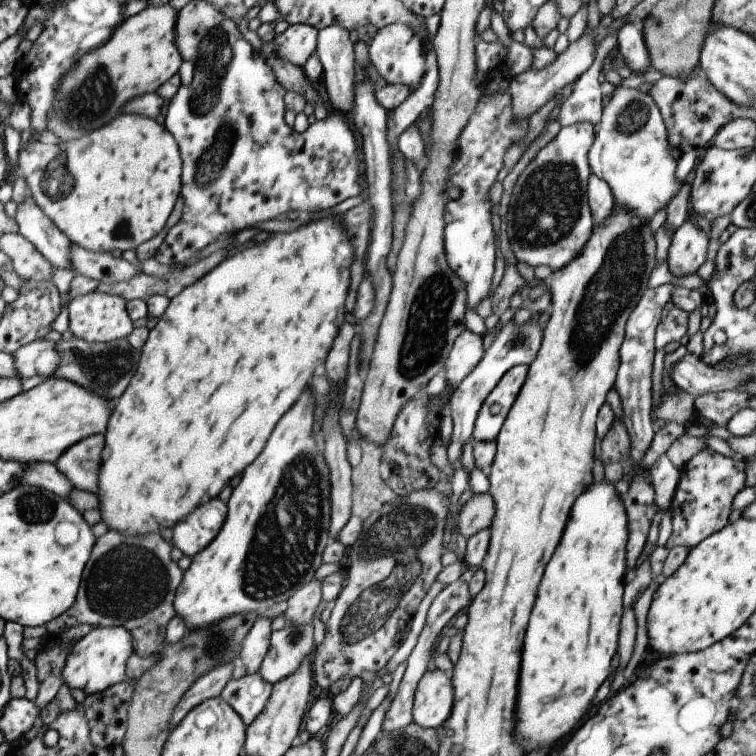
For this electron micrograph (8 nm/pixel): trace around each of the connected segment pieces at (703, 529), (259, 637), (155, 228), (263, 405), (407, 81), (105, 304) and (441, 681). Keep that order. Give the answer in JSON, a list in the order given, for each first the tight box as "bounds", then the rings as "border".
[{"bounds":[665,447,745,550],"border":[[[708,447],[699,450],[680,470],[668,506],[672,531],[665,547],[684,546],[691,550],[698,542],[726,526],[733,509],[733,498],[745,487],[744,476],[743,460],[717,455]]]},{"bounds":[238,617,272,674],"border":[[[268,617],[255,619],[249,632],[242,640],[238,664],[245,666],[246,674],[256,672],[263,655],[267,652],[270,634],[272,633],[269,627],[271,621]]]},{"bounds":[16,114,181,252],"border":[[[123,114],[79,140],[27,141],[20,146],[16,159],[17,173],[25,180],[28,192],[43,214],[72,244],[93,252],[135,250],[161,231],[180,196],[181,160],[177,144],[153,118]]]},{"bounds":[97,215,351,536],"border":[[[338,215],[303,223],[301,228],[275,234],[267,242],[255,243],[247,250],[237,252],[235,256],[222,260],[211,272],[183,288],[179,294],[169,299],[162,316],[159,316],[154,328],[148,330],[148,335],[140,348],[135,374],[129,379],[121,398],[111,400],[113,408],[107,420],[105,430],[105,444],[99,470],[97,471],[97,502],[99,516],[103,524],[111,530],[121,532],[123,536],[143,536],[151,532],[159,532],[163,528],[173,528],[179,520],[191,514],[197,504],[205,504],[215,498],[221,488],[237,474],[241,474],[261,452],[263,444],[267,442],[273,426],[281,418],[281,414],[297,400],[301,390],[307,386],[309,378],[313,376],[315,366],[319,366],[331,348],[333,336],[337,332],[337,324],[343,322],[343,302],[349,288],[349,264],[351,264],[351,246],[349,240],[343,236],[341,226],[337,224]]]},{"bounds":[367,22,425,90],"border":[[[395,22],[383,28],[378,28],[375,36],[367,46],[369,64],[375,68],[384,84],[406,85],[415,90],[425,72],[425,53],[422,39],[405,24]]]},{"bounds":[66,292,133,343],"border":[[[90,292],[83,296],[75,297],[66,304],[68,314],[68,330],[73,336],[88,343],[105,343],[116,341],[132,331],[133,324],[128,317],[125,304],[121,296],[115,294],[101,294],[101,292]]]},{"bounds":[412,670,453,727],"border":[[[426,670],[419,679],[412,700],[412,720],[420,727],[440,727],[453,706],[450,677],[442,670]]]}]

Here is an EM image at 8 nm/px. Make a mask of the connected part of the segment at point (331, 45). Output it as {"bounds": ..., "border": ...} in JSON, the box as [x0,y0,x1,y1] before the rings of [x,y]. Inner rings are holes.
{"bounds":[316,25,354,116],"border":[[[330,25],[317,32],[316,50],[322,70],[322,76],[325,79],[325,92],[327,98],[332,104],[333,110],[338,111],[343,116],[351,115],[353,108],[353,70],[354,65],[354,44],[349,40],[349,32],[341,26]]]}

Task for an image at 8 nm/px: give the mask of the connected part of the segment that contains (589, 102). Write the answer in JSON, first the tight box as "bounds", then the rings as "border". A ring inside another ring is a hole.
{"bounds":[557,31,617,127],"border":[[[617,31],[601,38],[596,47],[593,63],[574,82],[569,96],[561,102],[557,118],[559,126],[589,122],[596,127],[601,115],[601,92],[597,77],[603,66],[603,60],[616,45]]]}

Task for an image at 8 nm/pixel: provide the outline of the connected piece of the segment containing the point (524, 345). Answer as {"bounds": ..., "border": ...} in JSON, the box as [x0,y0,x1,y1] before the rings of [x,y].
{"bounds":[446,321,542,467],"border":[[[531,321],[525,322],[523,325],[517,325],[517,330],[511,338],[507,342],[492,342],[483,353],[481,360],[475,365],[475,368],[463,378],[457,388],[450,394],[447,408],[449,408],[452,420],[452,431],[446,446],[446,459],[452,467],[459,463],[461,446],[472,437],[474,420],[490,390],[493,390],[493,387],[499,382],[506,370],[515,365],[527,366],[535,360],[542,339],[542,326]]]}

